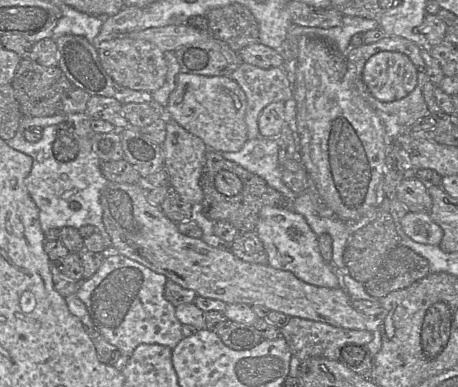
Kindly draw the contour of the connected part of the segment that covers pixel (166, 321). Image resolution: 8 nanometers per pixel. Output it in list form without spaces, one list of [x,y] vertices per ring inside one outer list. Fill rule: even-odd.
[[[108,252],[97,272],[90,279],[82,281],[77,295],[86,305],[95,329],[118,348],[122,356],[131,356],[141,344],[159,344],[174,349],[184,336],[182,324],[175,315],[175,307],[164,296],[167,280],[165,275],[156,273],[137,261],[117,252]]]

